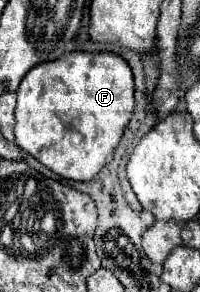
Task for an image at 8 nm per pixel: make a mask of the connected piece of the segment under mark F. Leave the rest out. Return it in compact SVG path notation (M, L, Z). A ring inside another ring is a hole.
M70 52L54 62L38 64L22 78L16 96L16 144L58 176L78 182L88 182L100 172L134 114L132 70L124 58L110 52Z

